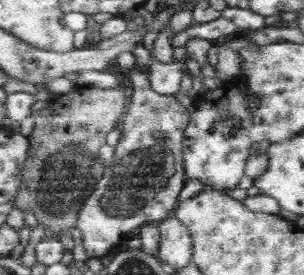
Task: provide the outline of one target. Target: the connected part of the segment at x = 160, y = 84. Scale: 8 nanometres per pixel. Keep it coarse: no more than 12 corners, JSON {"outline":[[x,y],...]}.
{"outline":[[153,56],[149,81],[161,95],[173,95],[187,73],[185,57],[163,64]]}

